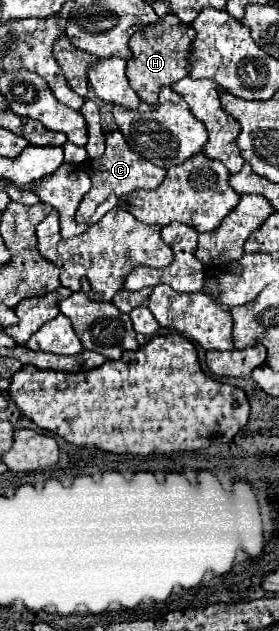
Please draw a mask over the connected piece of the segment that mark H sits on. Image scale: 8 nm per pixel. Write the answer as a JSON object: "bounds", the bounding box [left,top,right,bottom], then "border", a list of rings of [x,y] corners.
{"bounds":[127,16,195,104],"border":[[[165,16],[155,26],[145,26],[141,32],[135,32],[129,40],[133,58],[127,62],[127,78],[137,96],[147,104],[157,104],[159,90],[175,84],[177,80],[189,76],[189,56],[191,44],[195,40],[195,30],[191,26],[179,24],[177,16]]]}

